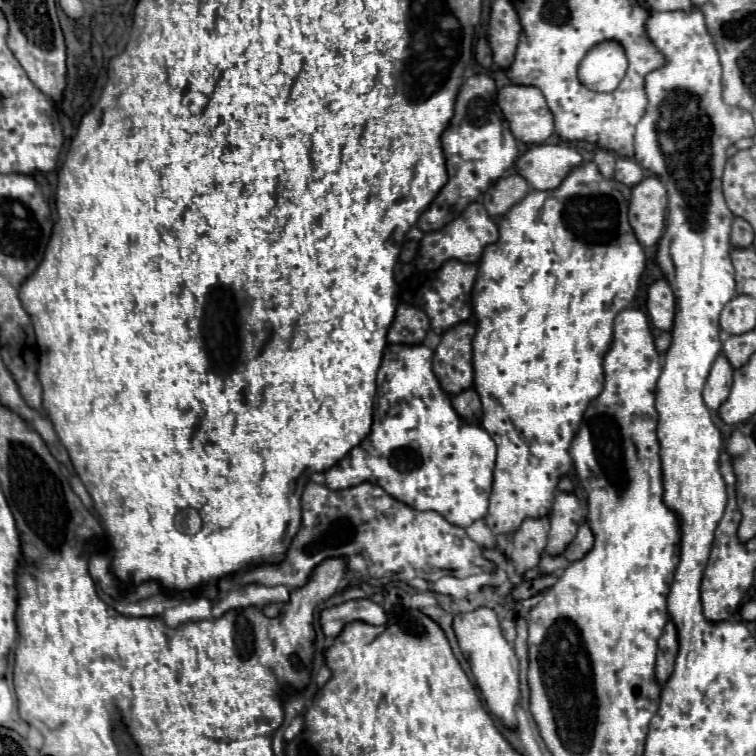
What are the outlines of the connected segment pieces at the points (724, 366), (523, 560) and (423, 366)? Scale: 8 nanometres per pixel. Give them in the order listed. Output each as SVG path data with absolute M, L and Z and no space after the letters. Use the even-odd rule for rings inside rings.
M720 354L712 364L712 370L710 370L706 386L704 386L704 400L710 410L718 410L718 404L722 404L722 400L726 400L726 396L730 394L732 372L734 372L734 368L726 360L726 356Z
M548 516L526 518L514 532L514 550L510 560L514 562L518 574L526 574L534 566L538 566L540 554L546 550L546 536Z
M424 344L386 346L382 366L378 370L378 390L374 398L372 430L336 466L326 470L324 476L326 486L330 490L342 490L354 484L372 482L414 510L434 510L442 514L450 524L466 528L474 520L484 518L488 512L496 444L482 426L468 424L456 414L450 396L440 388L438 378L432 370L432 356L434 352Z

